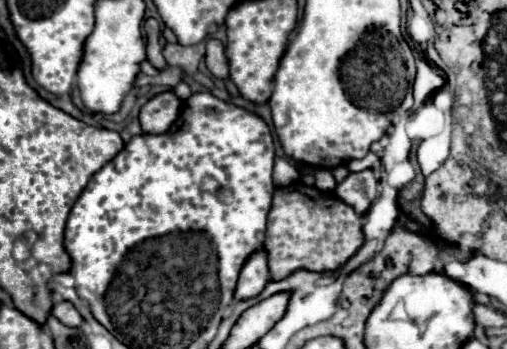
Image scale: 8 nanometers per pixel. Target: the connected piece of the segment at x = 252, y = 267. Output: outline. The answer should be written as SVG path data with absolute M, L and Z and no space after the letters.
M259 249L255 251L243 265L237 289L235 289L235 299L249 299L257 297L265 283L269 281L269 267L267 267L267 251Z

